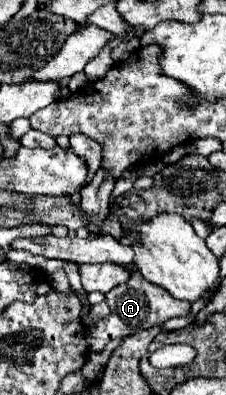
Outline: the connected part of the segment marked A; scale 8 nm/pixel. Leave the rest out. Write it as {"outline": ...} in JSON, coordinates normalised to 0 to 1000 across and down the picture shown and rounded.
{"outline":[[[611,684],[575,689],[575,704],[566,714],[496,729],[478,744],[469,744],[469,770],[487,775],[487,800],[469,800],[460,810],[425,810],[398,830],[389,830],[389,846],[381,846],[381,866],[389,866],[389,881],[407,891],[442,891],[460,886],[460,876],[504,861],[504,856],[540,856],[540,851],[575,851],[593,841],[619,841],[619,835],[646,835],[664,825],[708,825],[726,820],[743,805],[770,805],[770,800],[823,800],[841,790],[841,770],[823,759],[770,759],[752,749],[752,739],[735,739],[726,729],[708,724],[681,724],[673,714],[655,714]]]}

